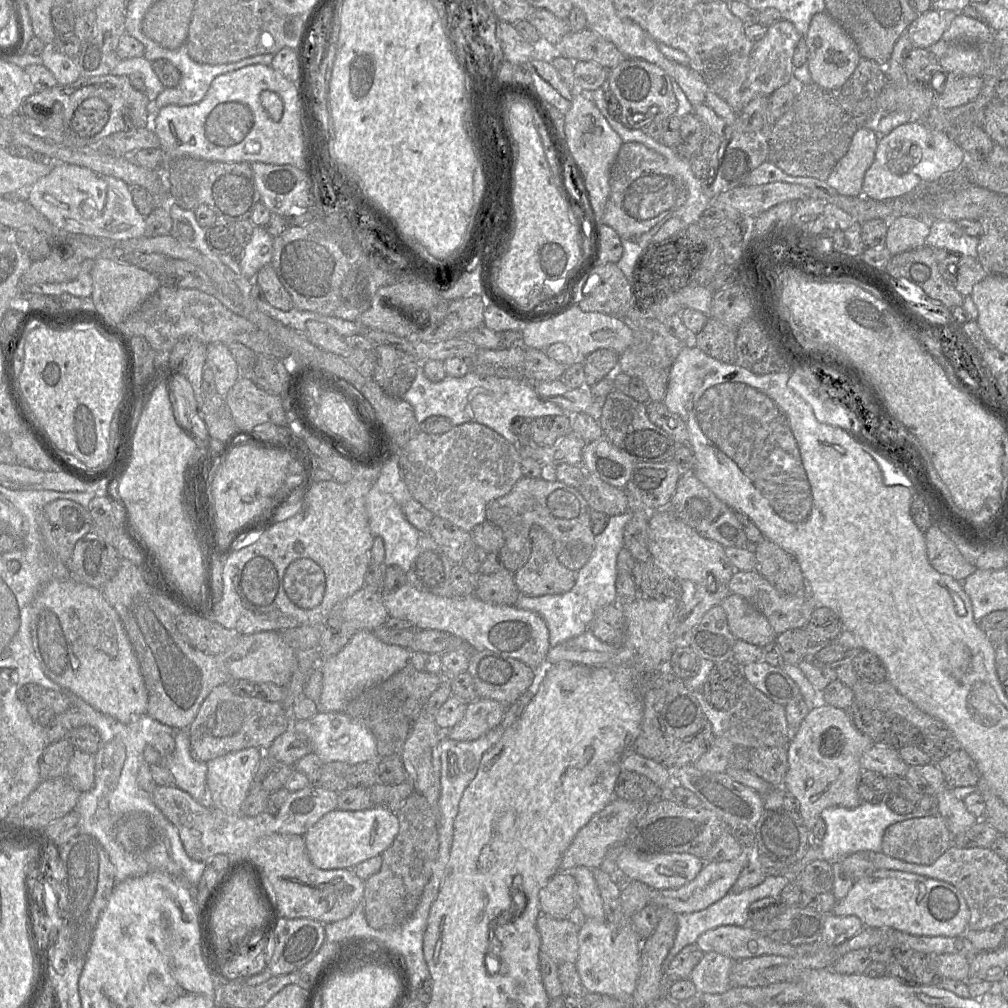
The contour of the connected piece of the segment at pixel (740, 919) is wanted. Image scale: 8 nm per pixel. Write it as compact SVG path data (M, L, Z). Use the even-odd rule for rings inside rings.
M767 876L759 885L743 890L741 892L730 891L720 900L709 905L708 907L691 913L683 913L677 915L677 932L673 946L669 950L669 953L664 961L664 985L663 994L666 995L666 973L668 966L672 959L685 947L691 944L695 944L696 940L708 930L715 929L720 926L732 925L732 926L748 926L749 906L762 898L772 897L780 898L780 894L783 888L793 880L791 877L786 876Z

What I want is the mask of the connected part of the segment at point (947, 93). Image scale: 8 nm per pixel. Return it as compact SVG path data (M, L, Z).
M945 75L940 88L931 84L936 90L935 107L948 109L963 106L974 101L980 94L983 81L980 76Z

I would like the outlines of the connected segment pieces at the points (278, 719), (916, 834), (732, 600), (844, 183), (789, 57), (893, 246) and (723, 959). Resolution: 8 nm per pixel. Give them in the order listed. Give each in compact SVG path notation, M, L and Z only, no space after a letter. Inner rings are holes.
M222 684L206 697L188 728L191 755L196 761L207 763L213 758L248 747L265 750L289 728L290 719L281 703L239 696L229 684Z
M940 815L912 818L890 825L882 838L882 852L918 865L931 865L953 845L953 837Z
M729 594L720 605L726 612L729 629L737 640L760 647L775 640L777 634L767 618L742 596Z
M859 127L847 153L837 162L827 184L843 196L862 194L863 179L872 165L878 145L878 136L870 127Z
M788 20L768 27L765 36L754 42L750 58L747 79L742 87L742 102L746 106L757 96L770 96L780 87L793 80L793 55L798 42L804 38L796 27Z
M909 216L893 217L888 221L885 247L891 255L913 250L925 245L930 223Z
M716 952L704 953L692 970L689 980L697 993L721 994L732 988L730 972L734 960Z

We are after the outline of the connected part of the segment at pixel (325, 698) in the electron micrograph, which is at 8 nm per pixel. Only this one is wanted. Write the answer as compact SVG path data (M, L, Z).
M359 630L336 655L323 659L322 692L317 705L318 712L344 712L349 702L364 688L382 682L410 663L408 648L381 642L372 631Z

